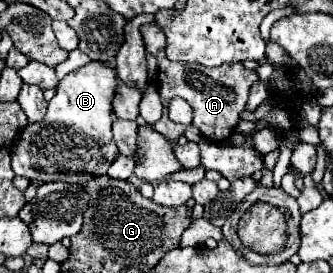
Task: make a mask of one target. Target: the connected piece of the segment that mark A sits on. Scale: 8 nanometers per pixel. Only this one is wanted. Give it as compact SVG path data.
M148 23L140 31L142 31L144 43L146 43L146 51L150 51L158 59L158 93L160 93L160 99L162 99L162 105L164 105L162 119L156 121L152 127L160 135L164 135L168 143L176 145L180 135L184 133L184 125L178 125L168 117L168 103L174 97L182 97L194 109L192 123L200 129L200 133L214 143L226 141L232 135L232 131L234 131L234 127L240 119L240 113L244 111L244 107L248 103L250 87L260 83L260 77L256 75L256 71L244 69L242 63L230 63L230 65L224 63L224 65L218 65L218 67L212 67L212 69L200 67L196 63L174 63L174 61L166 59L166 51L164 51L166 37L156 23Z

